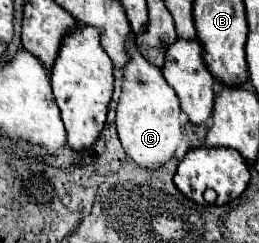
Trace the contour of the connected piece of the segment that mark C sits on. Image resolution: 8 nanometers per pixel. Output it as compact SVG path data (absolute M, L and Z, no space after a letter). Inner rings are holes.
M133 32L129 34L129 42L125 44L125 50L129 52L129 62L125 64L125 70L123 70L123 90L121 90L121 98L119 98L119 104L117 104L117 134L119 134L119 140L121 140L125 152L131 160L135 160L139 166L145 166L145 168L157 168L157 166L161 166L163 162L167 162L169 158L175 156L175 150L181 142L179 98L175 94L175 90L165 82L161 68L151 66L143 58L143 54L137 50Z

